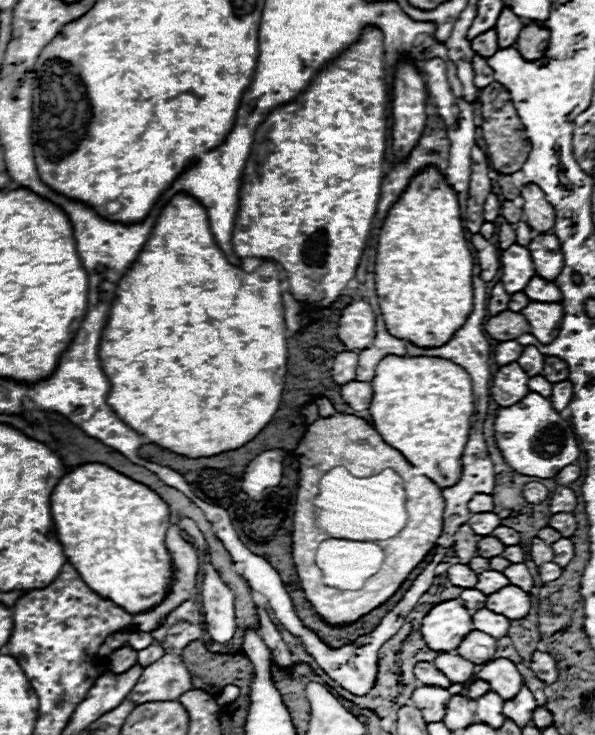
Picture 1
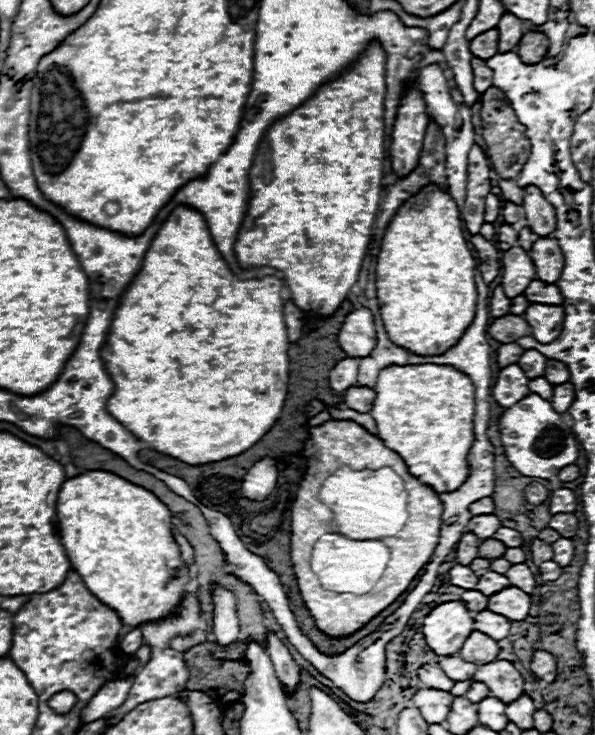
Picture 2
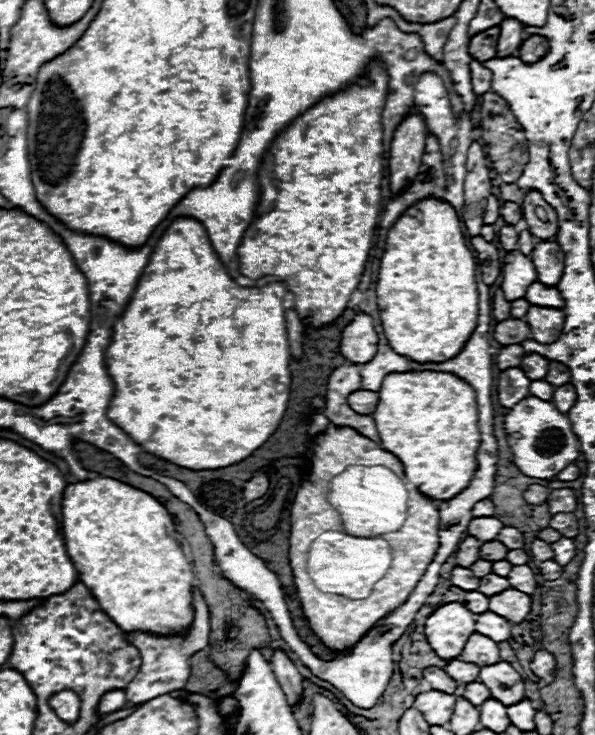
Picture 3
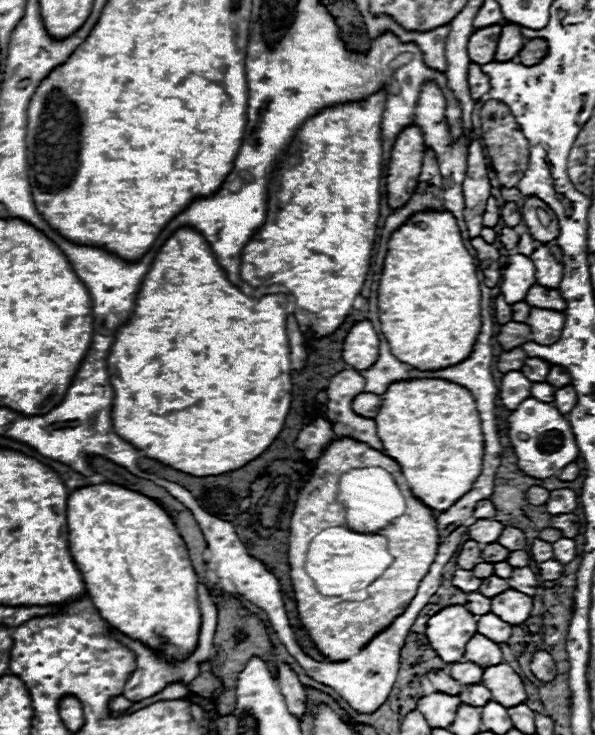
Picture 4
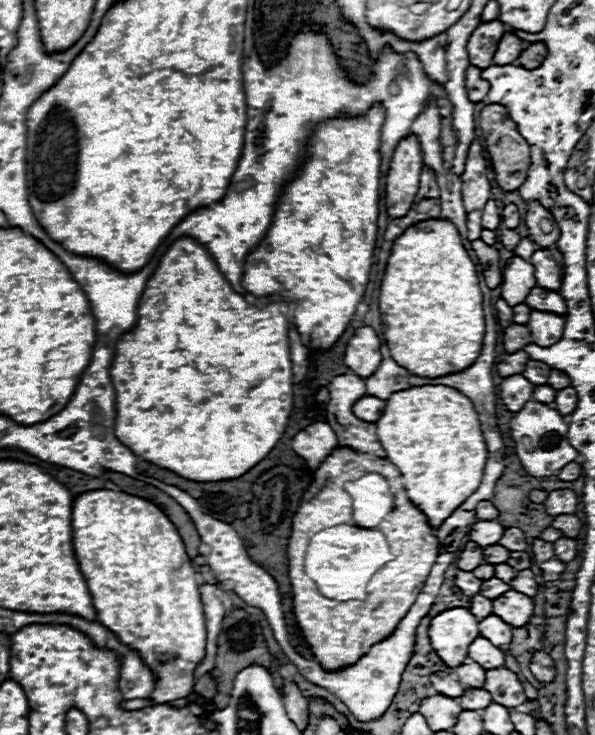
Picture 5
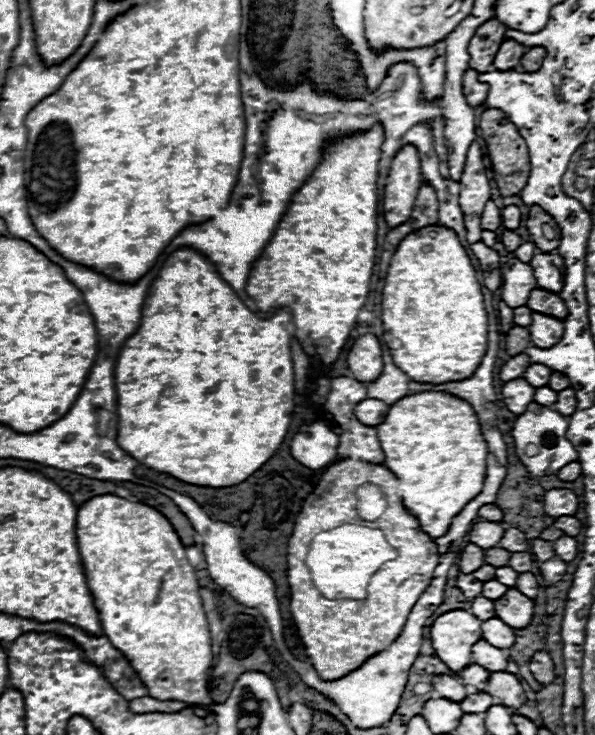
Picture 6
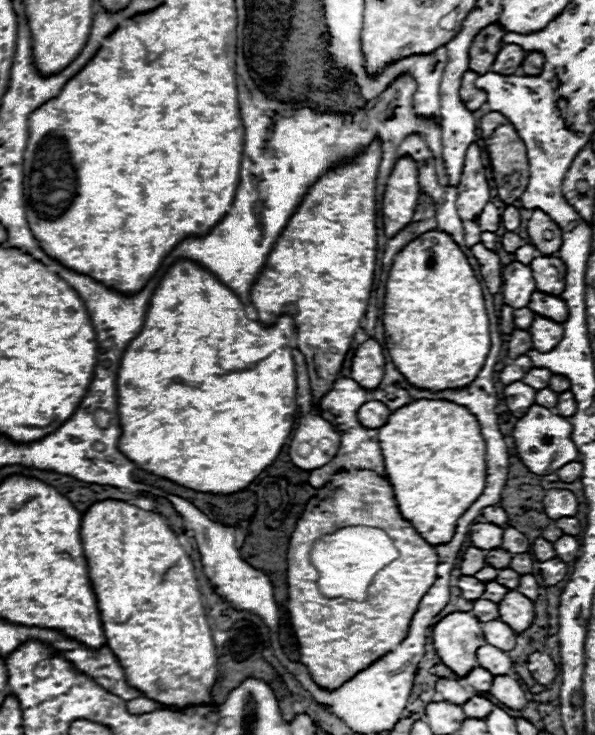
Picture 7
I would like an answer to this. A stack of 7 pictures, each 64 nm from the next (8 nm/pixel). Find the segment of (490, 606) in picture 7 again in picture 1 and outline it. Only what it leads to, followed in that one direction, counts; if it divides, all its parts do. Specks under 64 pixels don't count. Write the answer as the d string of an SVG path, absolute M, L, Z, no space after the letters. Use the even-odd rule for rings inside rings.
M464 588L462 594L460 594L460 600L464 600L464 606L468 610L480 610L480 608L486 606L486 594L482 594L482 592L474 594L474 592L480 592L480 590L468 590L468 588Z

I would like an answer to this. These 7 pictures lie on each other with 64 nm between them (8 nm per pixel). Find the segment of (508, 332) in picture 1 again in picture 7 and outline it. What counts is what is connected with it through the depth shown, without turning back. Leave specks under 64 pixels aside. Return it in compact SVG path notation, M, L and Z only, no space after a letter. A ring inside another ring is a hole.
M514 330L510 334L510 342L508 342L508 356L510 358L518 358L522 354L526 354L528 350L532 350L532 340L530 334L526 330Z

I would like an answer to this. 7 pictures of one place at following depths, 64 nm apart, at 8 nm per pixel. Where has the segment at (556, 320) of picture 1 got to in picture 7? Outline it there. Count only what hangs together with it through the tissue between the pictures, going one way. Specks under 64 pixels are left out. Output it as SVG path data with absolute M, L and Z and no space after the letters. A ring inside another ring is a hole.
M536 314L532 326L528 328L530 336L532 336L532 344L538 352L548 352L548 350L554 350L556 344L560 342L560 338L564 336L564 328L562 324L556 324L552 322L550 318L540 318Z

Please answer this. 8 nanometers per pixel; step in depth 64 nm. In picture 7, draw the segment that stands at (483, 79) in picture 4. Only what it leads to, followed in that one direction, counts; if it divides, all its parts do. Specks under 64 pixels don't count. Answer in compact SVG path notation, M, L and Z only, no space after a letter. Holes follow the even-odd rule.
M468 70L468 74L464 74L464 82L460 86L460 98L464 102L464 106L468 110L478 110L484 102L486 102L486 94L482 90L476 90L474 82L476 82L478 74L472 74L472 70Z

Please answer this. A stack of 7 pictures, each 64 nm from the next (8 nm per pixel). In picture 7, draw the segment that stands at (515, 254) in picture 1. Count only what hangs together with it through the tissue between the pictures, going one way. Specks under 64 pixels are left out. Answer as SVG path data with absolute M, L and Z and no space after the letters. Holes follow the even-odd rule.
M512 262L502 270L502 296L504 304L512 308L524 308L530 304L530 296L536 292L536 282L532 278L530 266Z

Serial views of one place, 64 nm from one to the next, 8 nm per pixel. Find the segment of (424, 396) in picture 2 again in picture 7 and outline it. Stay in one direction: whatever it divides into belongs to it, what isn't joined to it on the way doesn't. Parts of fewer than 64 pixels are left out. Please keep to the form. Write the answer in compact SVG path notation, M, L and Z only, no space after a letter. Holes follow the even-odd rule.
M416 400L390 414L380 430L380 448L384 454L386 476L394 488L400 514L412 528L422 534L430 546L446 544L456 532L456 522L486 486L486 444L478 420L464 408L446 400Z

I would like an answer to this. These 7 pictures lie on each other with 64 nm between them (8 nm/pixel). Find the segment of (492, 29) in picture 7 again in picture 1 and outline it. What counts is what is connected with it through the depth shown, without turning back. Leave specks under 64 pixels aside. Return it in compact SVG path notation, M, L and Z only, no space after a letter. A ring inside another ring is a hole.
M488 30L480 36L476 36L472 42L472 50L484 58L490 58L492 54L496 54L500 48L498 48L498 34L496 30Z

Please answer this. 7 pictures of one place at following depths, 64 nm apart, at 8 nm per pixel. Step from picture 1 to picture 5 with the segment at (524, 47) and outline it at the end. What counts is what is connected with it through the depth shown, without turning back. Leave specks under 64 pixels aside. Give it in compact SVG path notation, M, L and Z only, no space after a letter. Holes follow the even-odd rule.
M534 42L534 44L530 44L524 50L524 54L520 54L520 58L516 60L516 64L522 66L522 68L526 68L526 70L534 70L536 66L542 64L544 58L546 58L546 46L540 44L540 42Z

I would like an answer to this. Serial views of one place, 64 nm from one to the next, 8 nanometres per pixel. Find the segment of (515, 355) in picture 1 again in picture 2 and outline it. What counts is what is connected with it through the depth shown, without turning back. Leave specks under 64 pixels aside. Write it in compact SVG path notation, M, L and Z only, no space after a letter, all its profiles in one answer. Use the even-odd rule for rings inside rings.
M502 344L498 348L498 366L504 368L504 366L510 366L510 364L516 364L520 354L524 354L524 350L518 346L518 344Z

